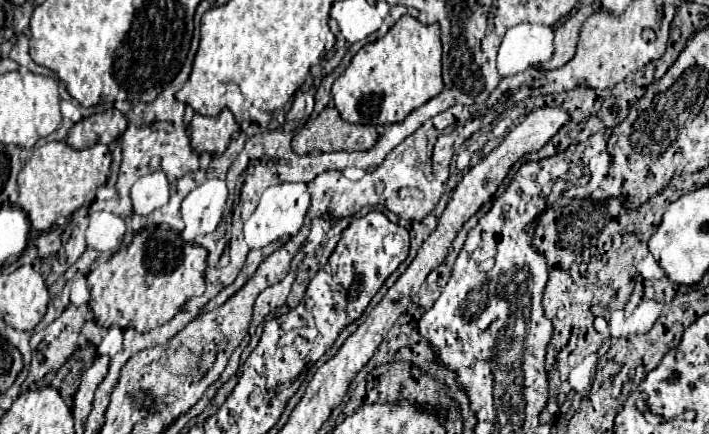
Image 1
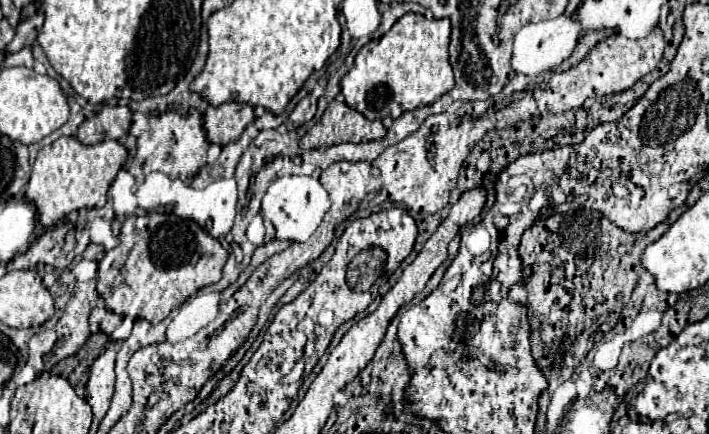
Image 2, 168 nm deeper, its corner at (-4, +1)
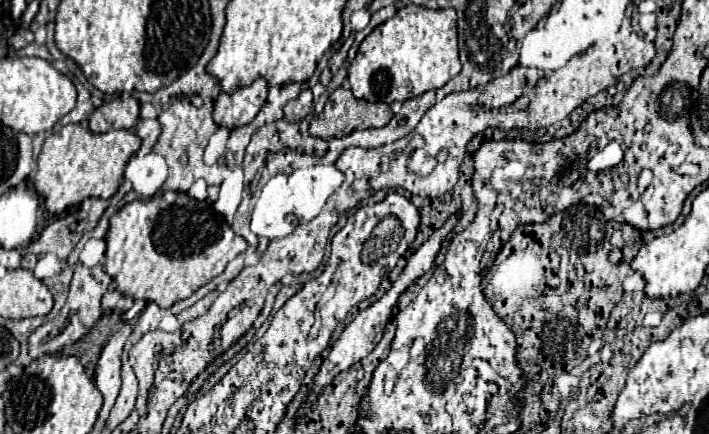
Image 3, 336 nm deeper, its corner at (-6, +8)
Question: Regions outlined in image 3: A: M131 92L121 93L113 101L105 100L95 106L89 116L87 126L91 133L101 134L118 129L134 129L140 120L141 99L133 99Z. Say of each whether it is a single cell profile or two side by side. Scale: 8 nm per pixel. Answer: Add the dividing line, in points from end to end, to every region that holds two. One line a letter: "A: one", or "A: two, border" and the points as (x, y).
A: one

